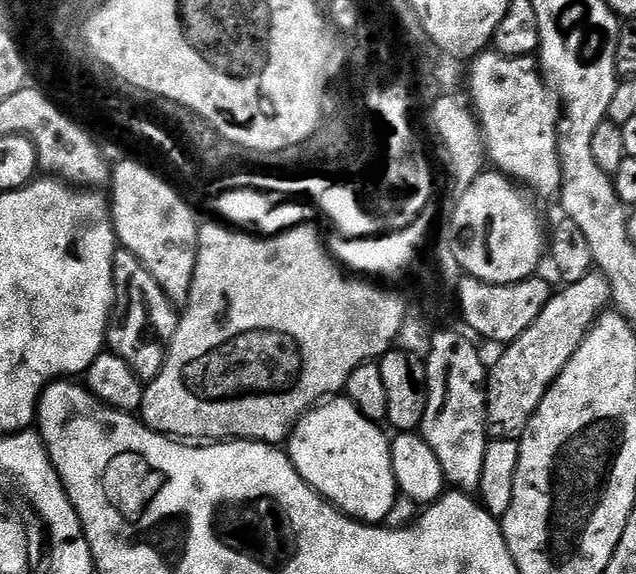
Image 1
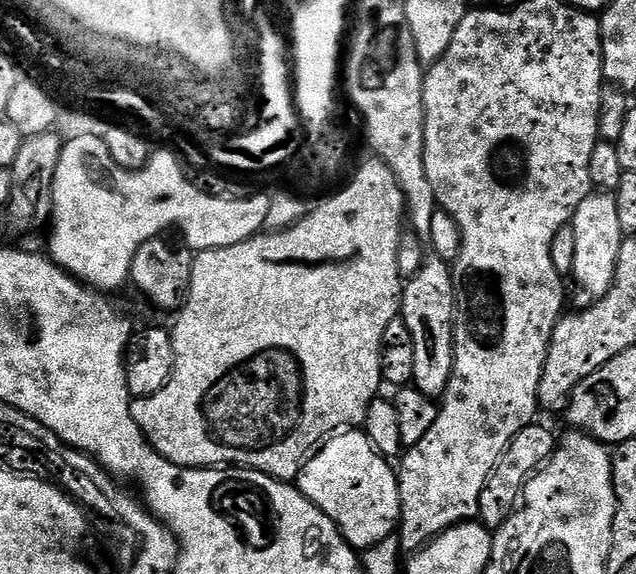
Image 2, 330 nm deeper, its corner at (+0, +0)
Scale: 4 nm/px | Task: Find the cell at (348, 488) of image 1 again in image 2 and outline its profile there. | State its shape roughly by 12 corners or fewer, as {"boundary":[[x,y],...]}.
{"boundary":[[363,430],[325,439],[301,494],[357,550],[400,522],[398,472]]}

